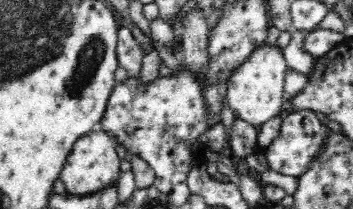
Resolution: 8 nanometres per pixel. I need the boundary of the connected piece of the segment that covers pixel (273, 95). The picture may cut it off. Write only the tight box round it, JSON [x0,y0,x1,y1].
[227,44,287,132]

